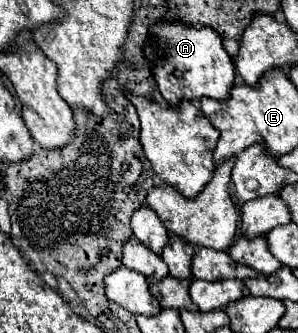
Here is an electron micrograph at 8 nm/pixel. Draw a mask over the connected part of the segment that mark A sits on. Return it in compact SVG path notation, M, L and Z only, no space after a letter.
M157 22L149 28L149 36L151 40L145 42L143 54L149 58L149 62L155 60L155 64L151 66L153 78L159 86L159 92L171 106L179 104L179 100L183 98L229 98L229 90L235 80L235 66L221 44L221 36L213 28L193 28L177 22Z

